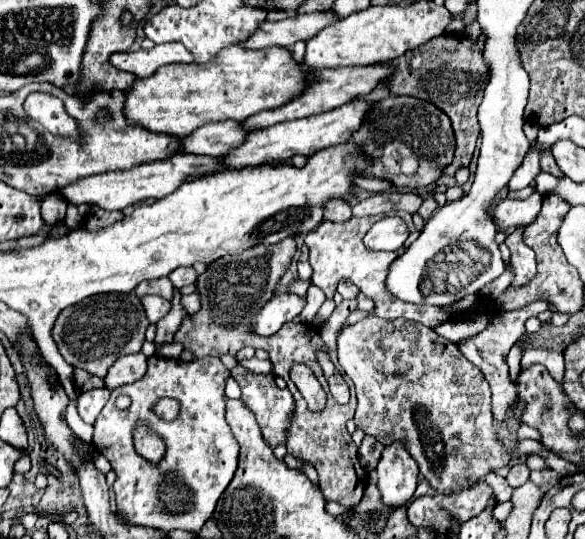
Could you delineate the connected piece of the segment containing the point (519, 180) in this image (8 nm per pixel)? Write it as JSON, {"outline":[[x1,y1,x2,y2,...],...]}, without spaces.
{"outline":[[537,146,529,148,521,168,513,174,513,180,509,180,509,190,521,190,521,188,529,186,537,178,537,174,541,172,541,168,539,168,539,154,541,152,543,150,537,148]]}

